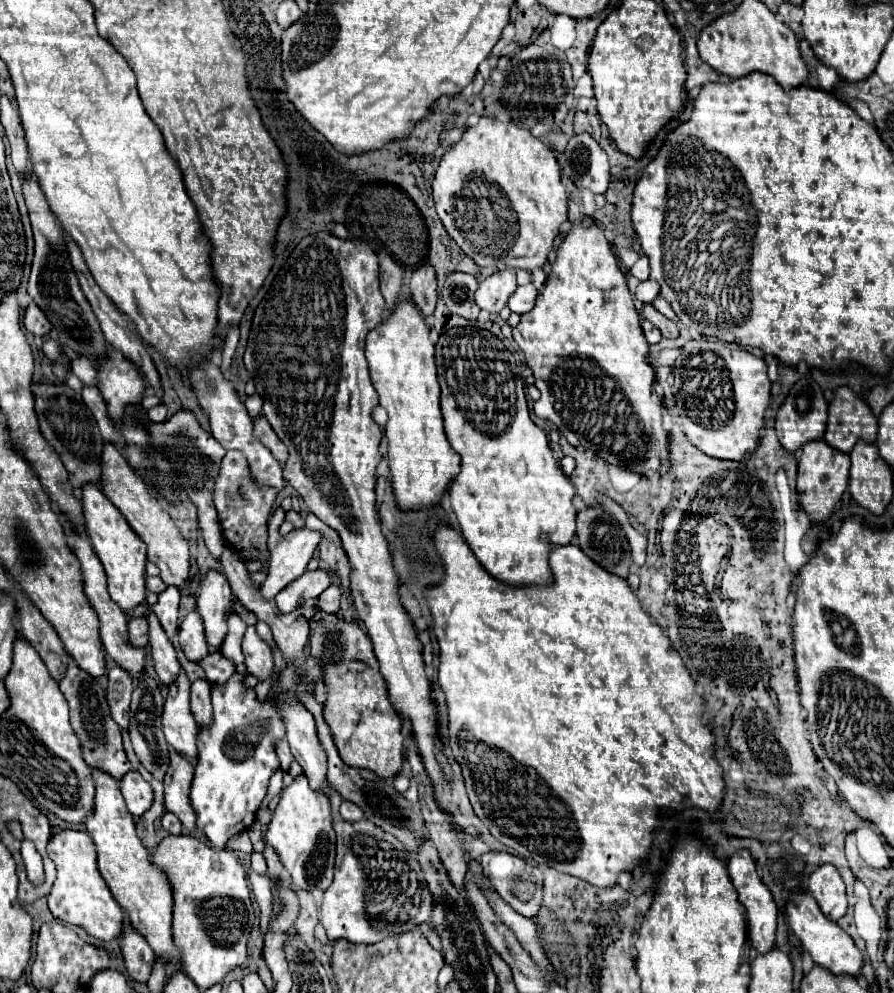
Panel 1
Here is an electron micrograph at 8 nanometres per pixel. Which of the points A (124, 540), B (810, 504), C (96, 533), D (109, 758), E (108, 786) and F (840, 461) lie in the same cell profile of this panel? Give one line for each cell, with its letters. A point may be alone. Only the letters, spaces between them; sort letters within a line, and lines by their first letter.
A C
B F
D
E

